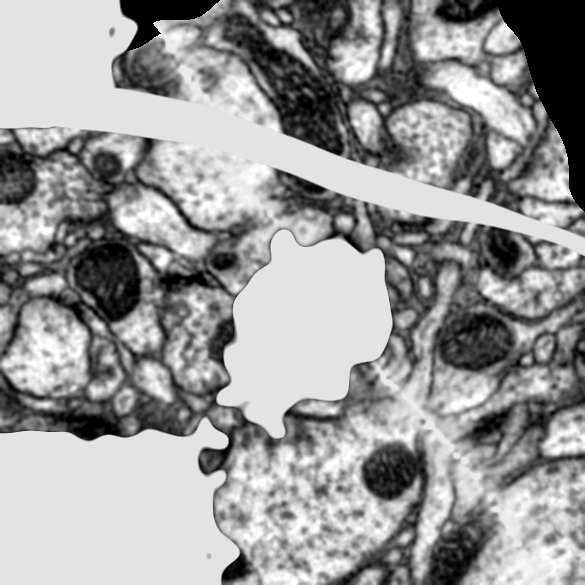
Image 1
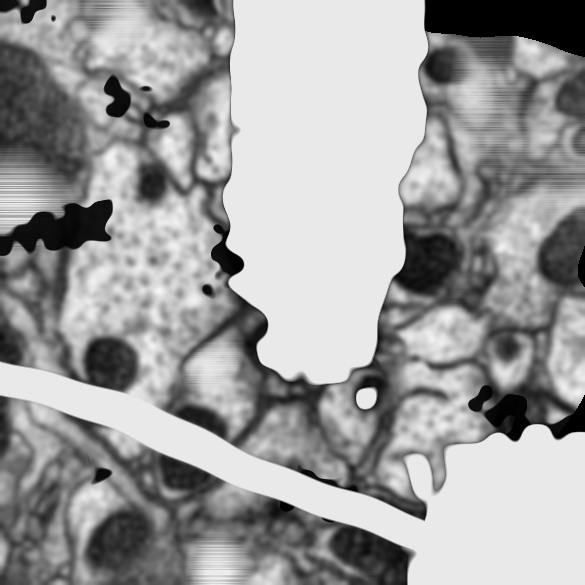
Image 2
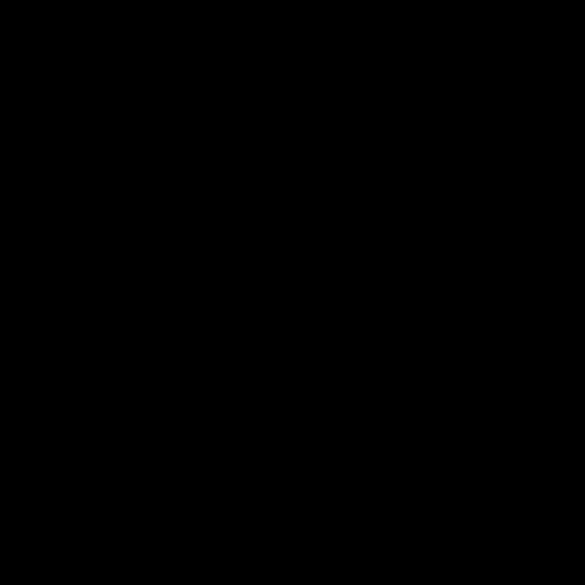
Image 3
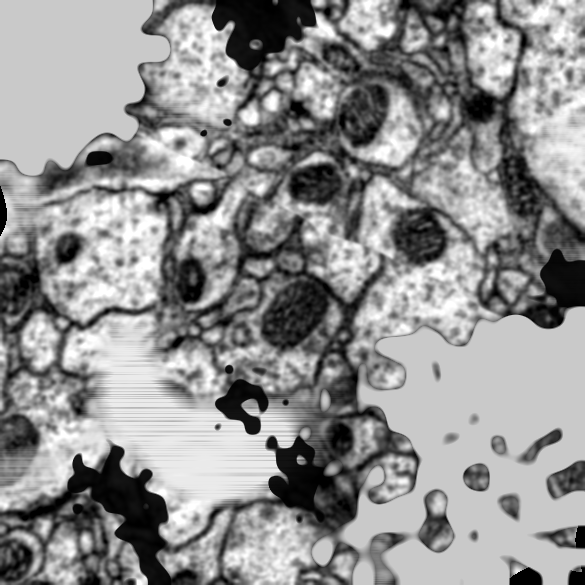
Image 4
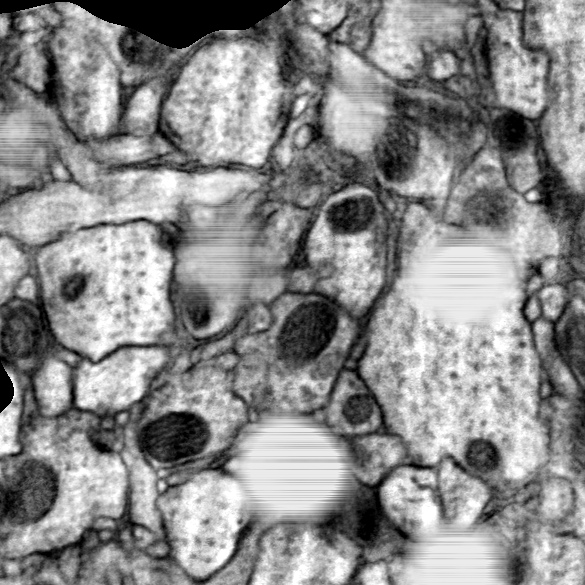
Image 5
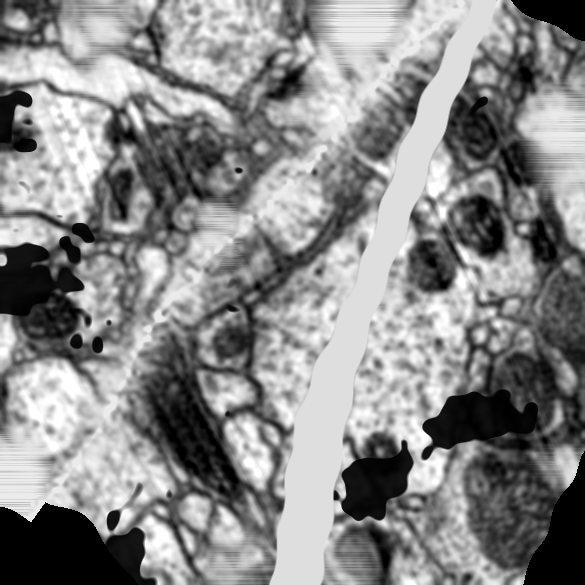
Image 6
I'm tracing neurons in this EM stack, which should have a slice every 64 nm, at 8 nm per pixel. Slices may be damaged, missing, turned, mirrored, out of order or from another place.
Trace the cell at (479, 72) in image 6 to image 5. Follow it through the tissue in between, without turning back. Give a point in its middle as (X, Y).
(444, 64)

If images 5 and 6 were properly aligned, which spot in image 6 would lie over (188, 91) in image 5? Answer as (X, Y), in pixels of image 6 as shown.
(189, 0)

